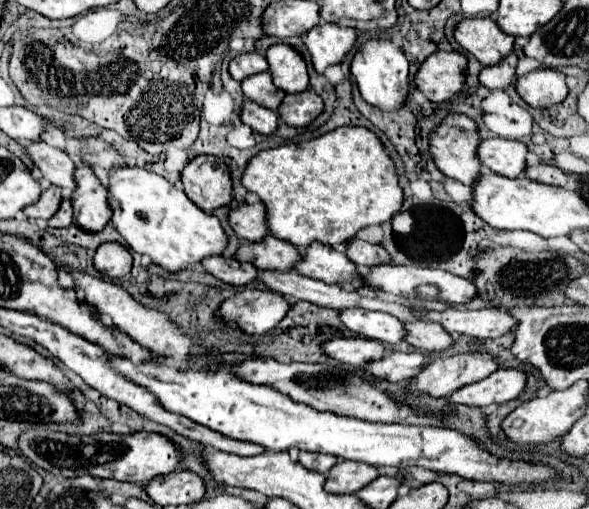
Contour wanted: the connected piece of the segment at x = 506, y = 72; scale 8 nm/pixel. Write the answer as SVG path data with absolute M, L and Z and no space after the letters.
M509 54L505 56L501 62L493 64L493 66L485 66L479 74L479 82L493 90L493 88L507 88L511 82L513 82L513 76L515 76L515 66L517 66L517 56L515 54Z

